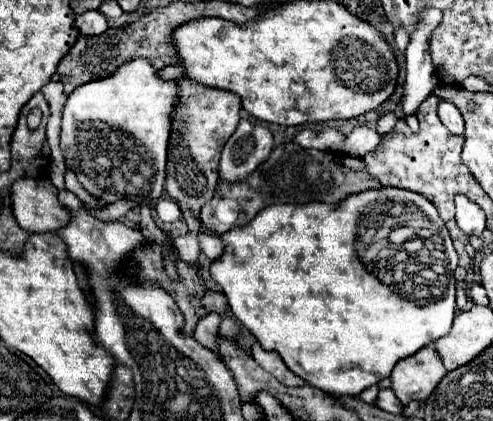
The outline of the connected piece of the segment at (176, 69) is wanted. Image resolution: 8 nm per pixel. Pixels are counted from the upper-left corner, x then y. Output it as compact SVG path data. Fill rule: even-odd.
M166 66L159 70L159 74L164 80L178 80L185 77L185 69L181 66Z

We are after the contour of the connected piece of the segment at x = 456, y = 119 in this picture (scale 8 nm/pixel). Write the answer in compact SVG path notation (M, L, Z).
M439 100L437 114L439 114L439 120L441 120L453 134L463 134L463 116L461 116L459 108L457 108L453 102L449 102L449 100Z

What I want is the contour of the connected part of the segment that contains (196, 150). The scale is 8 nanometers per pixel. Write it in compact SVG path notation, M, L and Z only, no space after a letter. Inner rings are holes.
M189 78L179 80L181 90L181 106L173 116L173 132L169 140L169 160L167 160L167 180L165 188L173 200L181 206L183 218L189 224L191 232L197 232L199 222L191 222L191 218L199 218L199 210L205 202L209 202L219 184L217 164L221 156L223 144L235 132L241 118L241 98L233 92L211 88Z

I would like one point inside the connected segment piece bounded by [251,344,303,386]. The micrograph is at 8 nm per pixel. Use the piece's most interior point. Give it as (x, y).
(271, 361)

